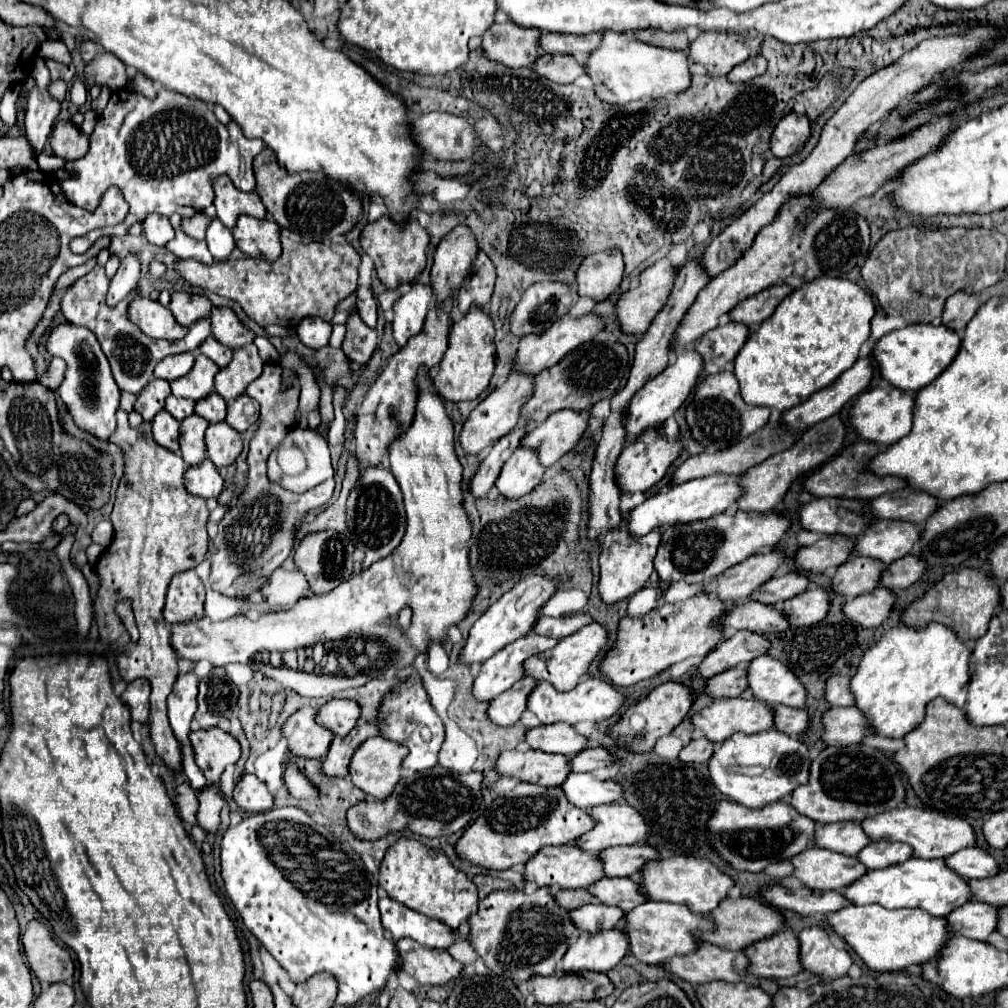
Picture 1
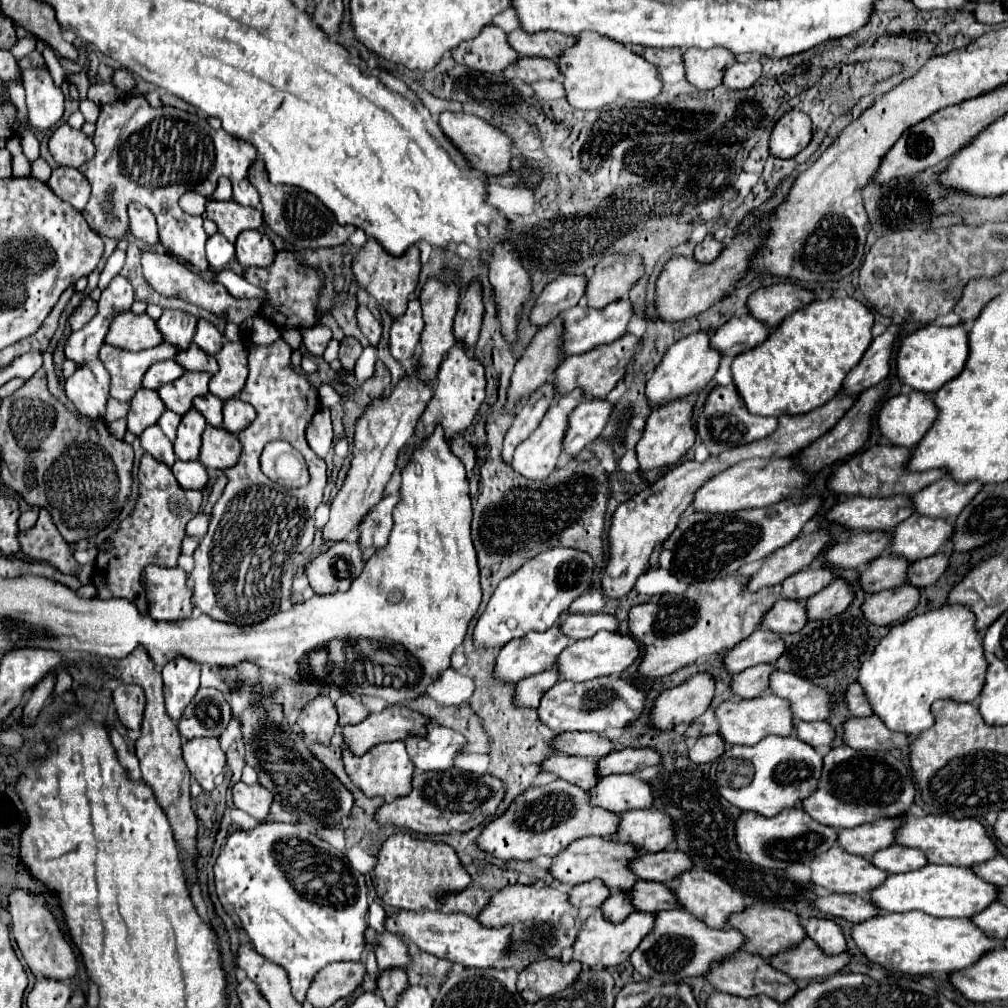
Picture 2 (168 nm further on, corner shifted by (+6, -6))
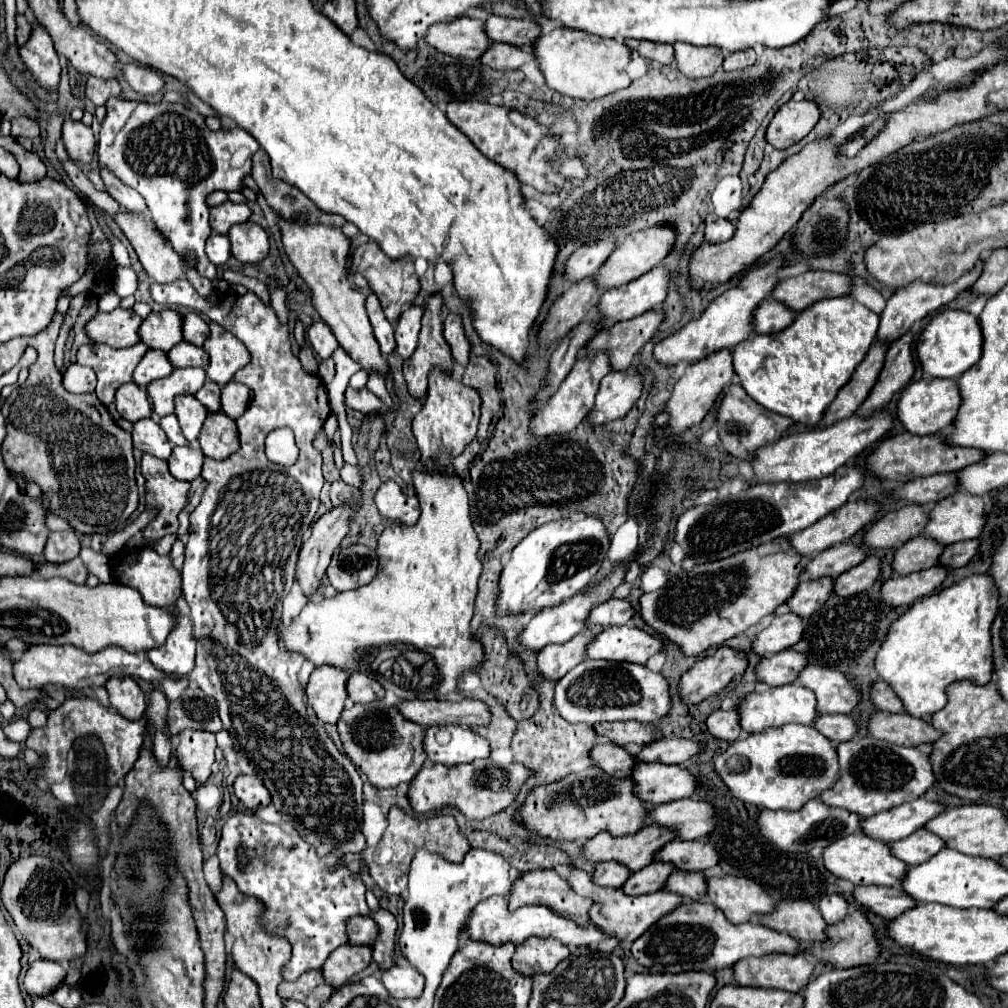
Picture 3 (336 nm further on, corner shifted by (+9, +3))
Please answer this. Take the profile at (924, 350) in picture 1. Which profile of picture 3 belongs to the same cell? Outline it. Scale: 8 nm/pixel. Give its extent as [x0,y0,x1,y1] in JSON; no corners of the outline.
[917,310,983,380]

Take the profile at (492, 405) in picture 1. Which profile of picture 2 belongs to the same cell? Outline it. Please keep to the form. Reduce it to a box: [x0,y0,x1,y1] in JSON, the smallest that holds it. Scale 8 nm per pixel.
[502,317,562,413]

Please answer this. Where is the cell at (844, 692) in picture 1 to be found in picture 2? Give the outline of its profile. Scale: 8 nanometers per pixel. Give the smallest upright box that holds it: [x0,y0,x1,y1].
[844,683,872,717]

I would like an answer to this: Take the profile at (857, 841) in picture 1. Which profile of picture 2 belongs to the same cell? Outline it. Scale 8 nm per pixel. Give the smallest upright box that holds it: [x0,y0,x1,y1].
[838,819,900,859]

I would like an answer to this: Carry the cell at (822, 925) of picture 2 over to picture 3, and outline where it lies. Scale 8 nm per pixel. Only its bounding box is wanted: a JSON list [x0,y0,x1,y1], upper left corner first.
[819,894,849,924]

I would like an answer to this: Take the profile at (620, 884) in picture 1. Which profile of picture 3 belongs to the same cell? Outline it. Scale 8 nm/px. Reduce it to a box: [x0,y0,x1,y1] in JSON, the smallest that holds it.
[667,870,707,900]

